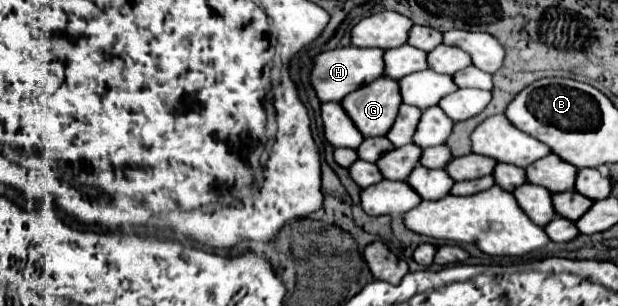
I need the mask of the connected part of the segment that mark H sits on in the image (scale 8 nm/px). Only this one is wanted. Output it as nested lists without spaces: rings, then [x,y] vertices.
[[[349,45],[315,55],[309,79],[311,79],[311,87],[317,93],[317,99],[321,103],[329,103],[329,101],[341,101],[345,95],[359,89],[361,85],[367,85],[377,77],[383,77],[383,69],[385,69],[383,49],[361,49]]]

